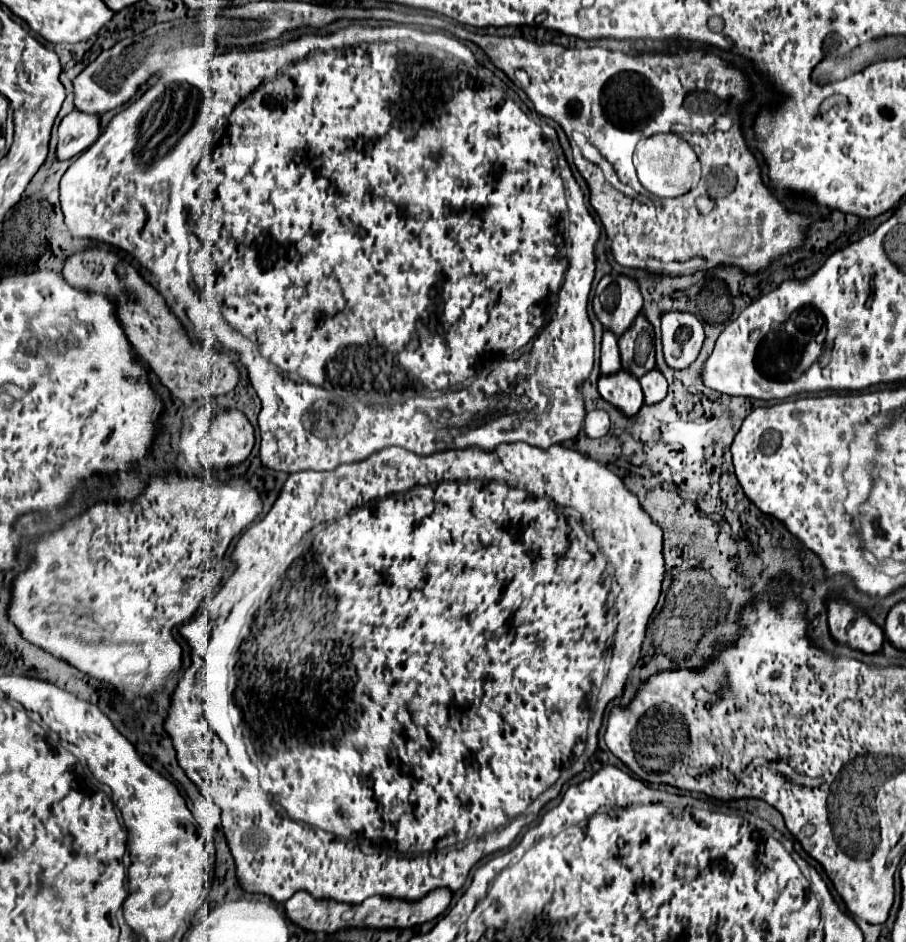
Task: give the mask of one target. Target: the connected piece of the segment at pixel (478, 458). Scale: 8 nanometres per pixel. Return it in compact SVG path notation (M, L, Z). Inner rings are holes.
M515 443L515 445L499 445L499 447L497 447L497 449L495 449L495 451L489 451L489 453L487 453L487 451L483 451L483 449L479 449L479 447L469 447L469 449L465 449L465 451L463 451L463 449L449 449L449 451L443 451L443 453L435 453L435 455L429 455L429 457L421 457L421 455L413 455L413 453L411 453L411 451L405 451L405 449L401 449L401 447L389 447L389 449L383 449L383 451L379 451L379 453L375 453L375 455L371 455L371 457L367 457L367 459L365 459L365 461L359 461L359 463L351 463L351 465L339 465L339 467L337 467L337 469L333 469L333 471L301 471L301 473L291 473L291 475L289 475L289 479L287 479L287 481L285 481L285 485L283 485L283 489L281 489L281 493L279 493L279 497L277 497L277 501L275 501L275 505L273 505L273 507L271 507L271 511L269 511L269 513L267 513L267 515L265 515L265 517L263 517L263 519L261 519L261 521L259 521L259 523L253 523L253 525L251 525L251 527L249 527L249 529L247 529L247 531L245 531L245 533L243 533L243 535L241 535L241 539L239 539L239 543L237 543L237 547L235 547L235 559L237 559L237 569L235 569L235 573L233 573L233 575L231 575L231 577L229 577L229 581L227 581L227 583L225 583L225 585L223 585L223 587L221 587L221 591L219 591L219 593L217 593L217 595L215 595L215 599L213 599L213 601L211 601L211 607L209 607L209 610L208 610L208 611L207 611L207 609L205 609L205 611L201 611L201 613L199 613L199 615L195 615L195 619L191 619L191 621L187 621L187 623L183 623L183 625L181 625L181 627L179 627L179 633L181 633L181 635L183 635L183 637L185 637L185 639L187 639L187 643L189 643L189 645L191 645L191 665L189 665L189 669L187 669L187 671L185 671L185 673L183 673L183 677L181 677L181 681L179 681L179 685L177 685L177 689L175 689L175 693L173 693L173 705L171 705L171 709L169 709L169 715L167 715L167 721L165 721L165 729L167 729L167 733L169 733L169 735L171 735L171 741L173 741L173 747L175 747L175 751L177 751L177 761L179 761L179 765L181 765L181 767L183 767L183 771L185 771L185 773L187 773L187 777L189 777L189 779L191 779L191 781L193 781L193 783L195 783L195 785L197 785L197 787L199 787L199 791L201 791L201 793L203 793L203 795L209 795L209 797L213 797L213 801L215 801L215 803L217 803L217 805L219 805L219 807L221 807L221 819L223 819L223 829L225 829L225 835L227 835L227 841L229 841L229 847L231 847L231 853L233 853L233 857L235 857L235 865L237 865L237 877L239 877L239 881L241 881L241 885L243 885L243 889L245 889L245 891L251 891L251 893L263 893L263 895L269 895L269 897L273 897L273 899L275 899L275 901L277 901L277 903L285 903L285 901L287 901L287 899L289 899L289 897L291 897L291 895L293 895L293 893L295 893L295 891L299 891L299 889L303 889L303 891L309 891L309 893L311 893L311 895L313 895L313 897L317 897L317 899L321 899L321 897L325 897L325 899L335 899L335 901L343 901L343 903L361 903L361 901L363 901L363 899L367 899L367 897L373 897L373 895L385 895L385 897L401 897L401 899L409 899L409 901L417 901L417 899L421 899L421 897L423 897L423 895L427 895L427 893L429 893L429 891L431 891L431 889L435 889L435 887L449 887L449 889L453 889L453 891L457 891L457 889L459 889L459 887L463 887L463 883L465 883L465 881L467 881L467 877L469 877L469 871L471 871L471 867L473 867L473 865L475 865L475 863L477 863L477 861L481 861L481 859L483 859L483 857L487 857L487 855L491 855L491 853L495 853L495 851L499 851L499 849L505 849L505 847L509 847L509 845L511 845L511 843L513 843L513 841L515 841L515 837L517 837L517 835L519 835L519 833L521 833L521 829L523 829L523 827L527 827L527 825L529 825L529 823L533 823L533 820L534 820L534 819L533 819L533 817L534 817L534 818L535 818L535 819L536 819L536 818L537 818L537 816L538 816L538 814L539 814L539 811L540 811L540 810L541 810L541 809L542 809L542 808L543 808L543 807L544 807L544 806L545 806L545 805L546 805L546 804L547 804L547 803L548 803L548 802L550 802L550 801L551 801L551 800L553 800L553 799L555 799L555 798L556 798L556 797L557 797L557 796L558 796L558 795L559 795L559 794L560 794L560 793L561 793L561 789L562 789L562 786L563 786L563 785L564 785L564 784L565 784L565 783L567 783L567 782L568 782L568 781L569 781L569 780L570 780L570 779L571 779L571 778L572 778L572 777L573 777L573 776L575 776L575 773L579 773L579 771L581 771L581 769L583 769L583 767L585 767L585 763L587 763L587 759L589 759L589 757L591 757L591 755L593 755L593 751L595 751L595 749L597 749L597 733L599 733L599 729L601 729L601 726L602 726L602 721L603 721L603 717L604 717L604 714L605 714L605 711L606 711L606 707L607 707L607 705L608 705L608 704L609 704L609 701L611 701L611 699L615 699L615 697L617 697L617 695L621 695L621 691L623 691L623 685L625 685L625 679L627 679L627 677L629 677L629 671L631 671L631 667L633 667L633 665L635 665L635 663L637 663L637 659L639 659L639 655L641 655L641 643L643 643L643 639L645 639L645 629L647 629L647 621L649 621L649 615L651 615L651 611L653 611L653 607L655 607L655 605L657 605L657 599L659 599L659 593L661 593L661 581L663 581L663 573L665 573L665 567L663 567L663 555L661 555L661 545L663 545L663 539L661 539L661 527L659 527L659 525L655 525L655 523L653 523L653 521L651 521L651 517L649 517L649 515L647 515L647 513L645 513L645 511L643 511L643 509L641 509L641 505L639 505L639 501L637 501L637 497L635 497L635 495L633 495L633 493L631 493L631 491L629 491L629 489L625 489L625 485L623 485L623 481L621 481L621 479L619 479L619 477L617 477L617 475L615 475L615 473L611 473L611 471L609 471L609 469L605 469L605 467L603 467L603 465L599 465L599 463L597 463L597 461L593 461L593 459L587 459L587 457L583 457L583 455L581 455L581 453L577 453L577 451L573 451L573 449L567 449L567 447L563 447L563 445L551 445L551 447L549 447L549 449L539 449L539 447L531 447L531 445L525 445L525 443ZM325 521L333 521L333 523L329 523L329 527L323 527L323 529L319 529L319 531L313 531L313 533L311 533L311 535L305 535L305 534L307 534L307 533L308 533L308 532L309 532L309 531L311 531L311 529L313 529L313 527L315 527L315 525L319 525L319 523L325 523ZM607 563L609 563L609 565L611 565L611 569L613 569L613 571L615 571L615 577L617 577L617 583L619 583L619 585L621 585L621 593L619 593L619 597L617 597L617 599L615 599L615 603L613 603L613 607L611 607L611 605L607 605L607 597L609 597L609 591L601 591L601 581L613 581L613 575L611 575L611 573L609 573L609 571L607 571ZM613 639L615 639L615 643L613 643L613 655L611 655L611 665L609 665L609 671L607 671L607 675L605 675L605 655L607 655L607 647L609 647L609 645L611 645L611 641L613 641ZM241 726L243 726L243 731L249 731L249 733L251 733L251 737L253 737L253 743L255 743L255 747L253 747L253 743L249 743L249 747L247 747L247 751L249 751L249 755L251 755L251 759L253 759L253 761L255 761L255 763L257 763L257 767L259 767L259 771L258 771L258 769L257 769L257 767L256 767L256 766L255 766L255 765L254 765L254 764L253 764L253 763L252 763L252 761L251 761L251 759L250 759L250 757L249 757L249 756L248 756L248 754L247 754L247 751L246 751L246 746L245 746L245 743L244 743L244 742L243 742L243 741L242 741L242 740L241 740L241 739L243 739L243 738L242 738L242 737L241 737ZM337 837L343 837L343 839L351 839L351 841L357 841L357 843L359 843L359 847L361 847L361 849L363 849L363 851L367 851L367 853L371 853L371 855L367 855L367 853L363 853L363 851L361 851L361 849L359 849L359 847L357 847L357 845L355 845L355 843L349 843L349 841L343 841L343 839L337 839Z

